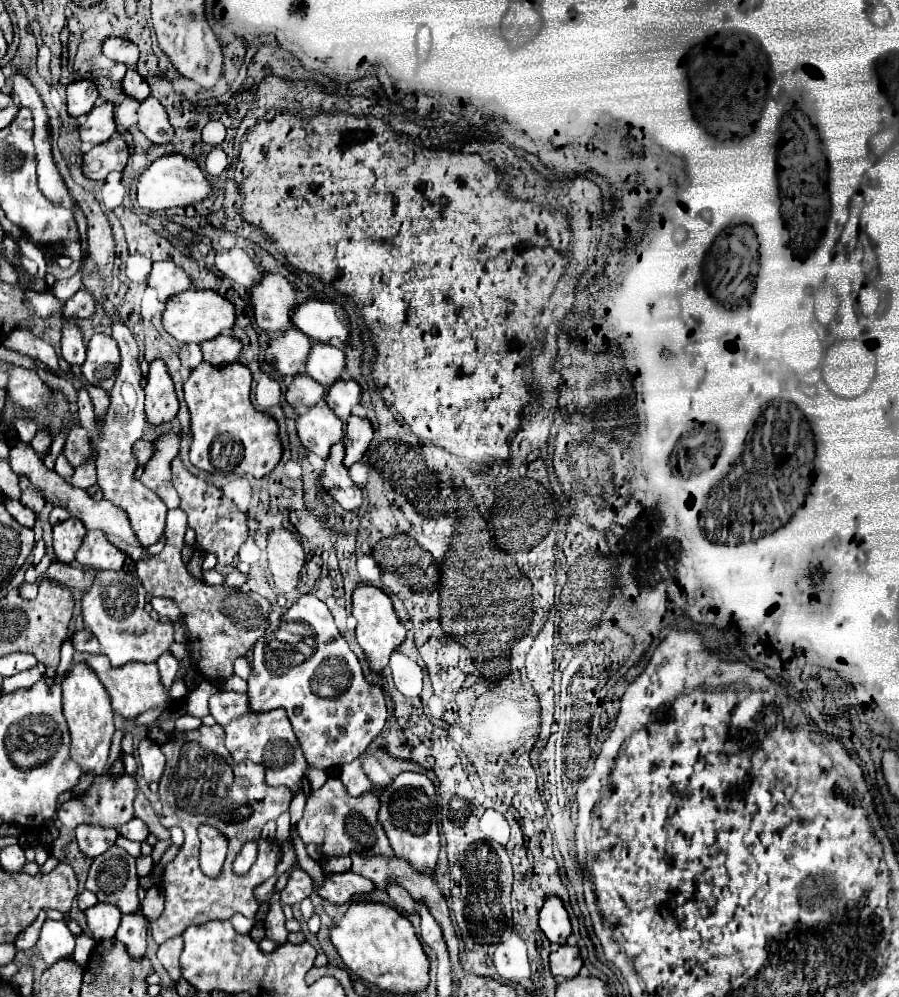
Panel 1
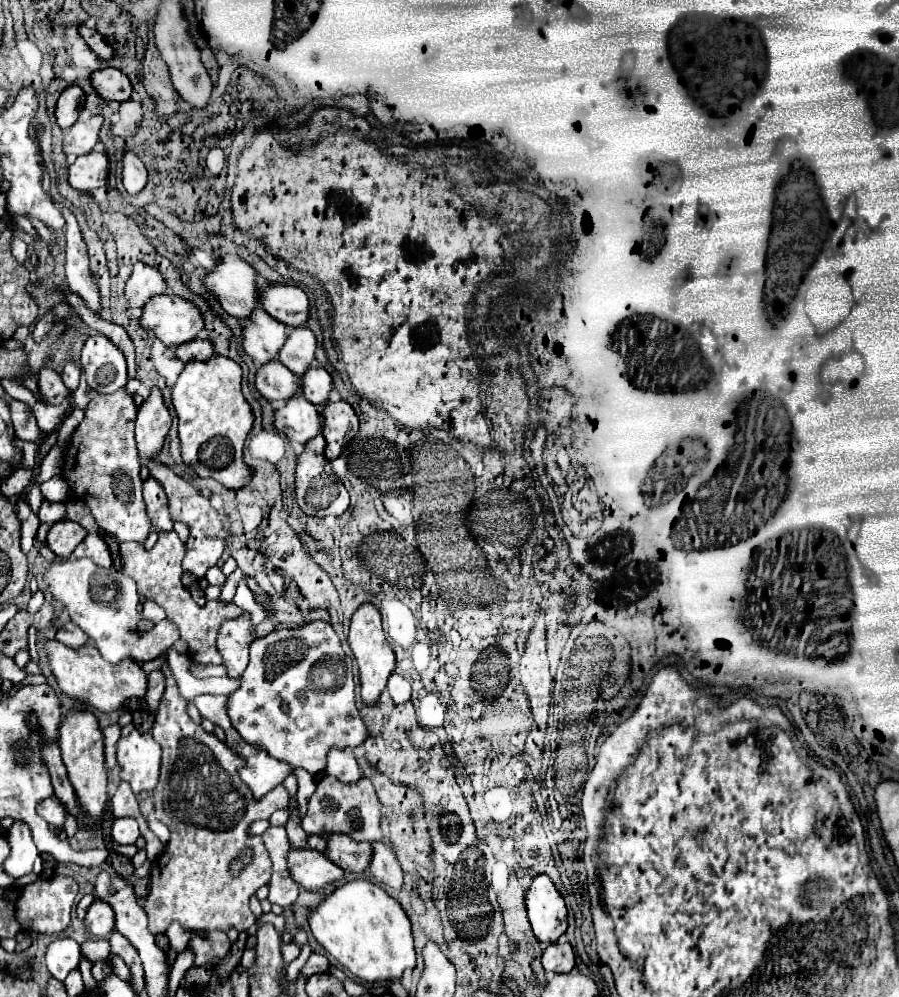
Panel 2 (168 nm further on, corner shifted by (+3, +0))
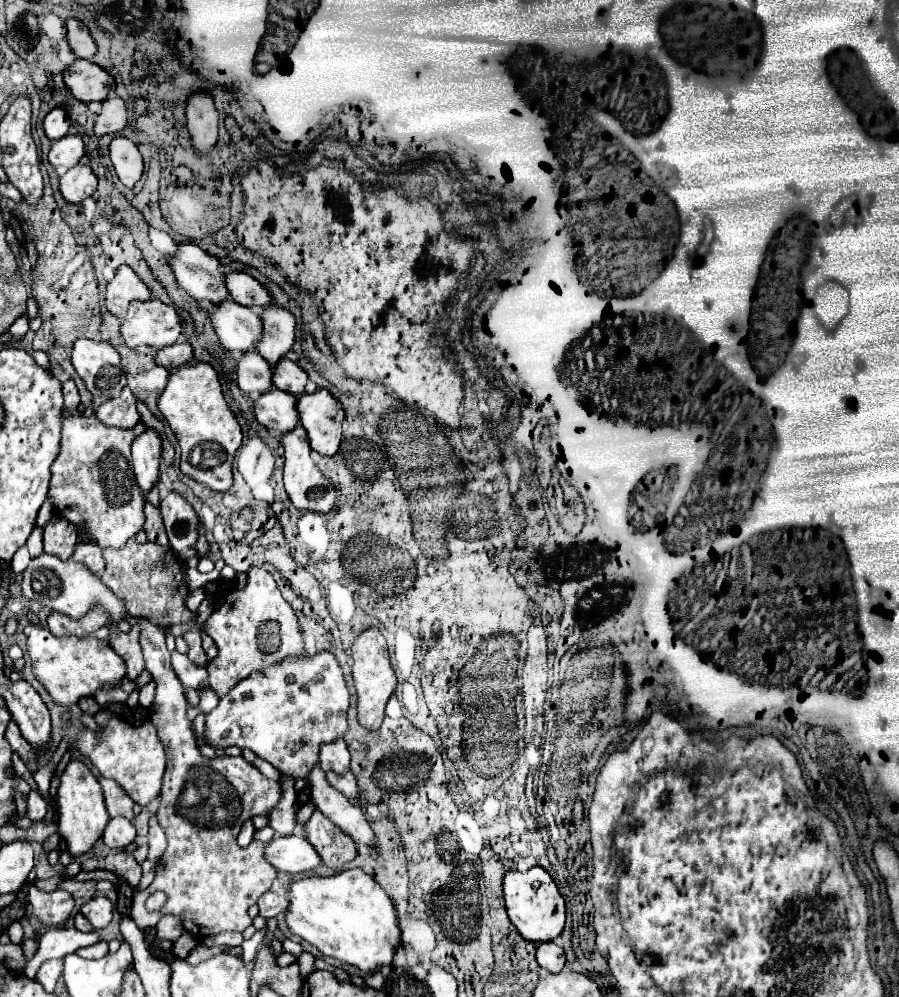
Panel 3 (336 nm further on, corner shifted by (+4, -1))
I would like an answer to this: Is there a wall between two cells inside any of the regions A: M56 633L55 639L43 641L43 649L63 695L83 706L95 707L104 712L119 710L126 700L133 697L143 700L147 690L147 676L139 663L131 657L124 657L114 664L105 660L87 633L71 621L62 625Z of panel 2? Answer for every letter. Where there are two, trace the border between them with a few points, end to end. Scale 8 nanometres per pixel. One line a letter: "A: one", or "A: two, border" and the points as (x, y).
A: two, border (54, 639), (75, 648), (82, 644), (90, 643)

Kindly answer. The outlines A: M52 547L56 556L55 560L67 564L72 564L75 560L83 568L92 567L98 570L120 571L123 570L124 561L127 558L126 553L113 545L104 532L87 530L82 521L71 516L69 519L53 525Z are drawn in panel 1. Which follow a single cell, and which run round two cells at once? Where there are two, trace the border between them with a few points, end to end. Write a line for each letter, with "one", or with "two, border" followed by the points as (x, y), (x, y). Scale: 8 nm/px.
A: two, border (87, 530), (83, 534), (79, 547), (75, 552), (75, 559)

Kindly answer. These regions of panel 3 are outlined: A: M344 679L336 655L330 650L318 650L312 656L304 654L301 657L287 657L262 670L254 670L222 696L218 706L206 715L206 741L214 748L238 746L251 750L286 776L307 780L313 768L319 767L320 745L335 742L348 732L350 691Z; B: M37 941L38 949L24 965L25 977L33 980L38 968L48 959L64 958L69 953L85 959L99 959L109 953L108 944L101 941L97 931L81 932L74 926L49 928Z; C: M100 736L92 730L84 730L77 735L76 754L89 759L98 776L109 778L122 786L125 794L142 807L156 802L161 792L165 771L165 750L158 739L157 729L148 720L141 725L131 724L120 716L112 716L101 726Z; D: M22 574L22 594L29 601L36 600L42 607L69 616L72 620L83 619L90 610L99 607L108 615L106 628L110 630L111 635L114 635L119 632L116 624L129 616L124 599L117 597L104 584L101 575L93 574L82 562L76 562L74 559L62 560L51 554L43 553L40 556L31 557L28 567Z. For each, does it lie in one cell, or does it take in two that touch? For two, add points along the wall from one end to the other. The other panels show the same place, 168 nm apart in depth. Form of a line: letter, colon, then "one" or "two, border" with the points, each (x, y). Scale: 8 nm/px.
A: one
B: two, border (100, 941), (98, 940), (92, 944), (79, 947), (74, 952)
C: one
D: one

